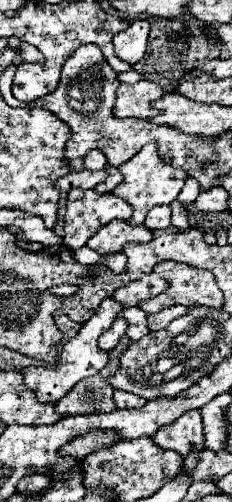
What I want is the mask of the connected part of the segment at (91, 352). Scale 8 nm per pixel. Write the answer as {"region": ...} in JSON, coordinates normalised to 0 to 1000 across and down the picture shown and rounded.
{"region":[[[457,594],[440,598],[440,606],[422,610],[422,618],[405,622],[405,629],[353,645],[345,661],[302,673],[284,685],[276,685],[276,697],[241,721],[233,733],[207,733],[207,729],[129,729],[112,741],[103,741],[103,761],[112,769],[129,769],[164,797],[172,801],[250,801],[250,793],[284,789],[319,765],[336,765],[353,753],[379,753],[379,749],[405,749],[414,741],[431,741],[448,729],[457,729],[457,713],[466,705],[422,697],[422,673],[448,657],[474,653],[474,645],[491,641],[491,633],[517,625],[526,610],[509,610],[509,602],[491,594]]]}

